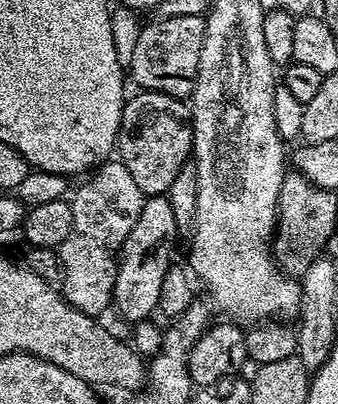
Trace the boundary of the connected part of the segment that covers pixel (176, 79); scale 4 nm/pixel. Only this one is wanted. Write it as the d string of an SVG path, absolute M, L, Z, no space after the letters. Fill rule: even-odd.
M160 17L143 26L138 35L138 48L134 59L126 67L130 81L141 90L149 93L165 93L181 99L191 98L198 67L202 59L205 18L199 17Z

